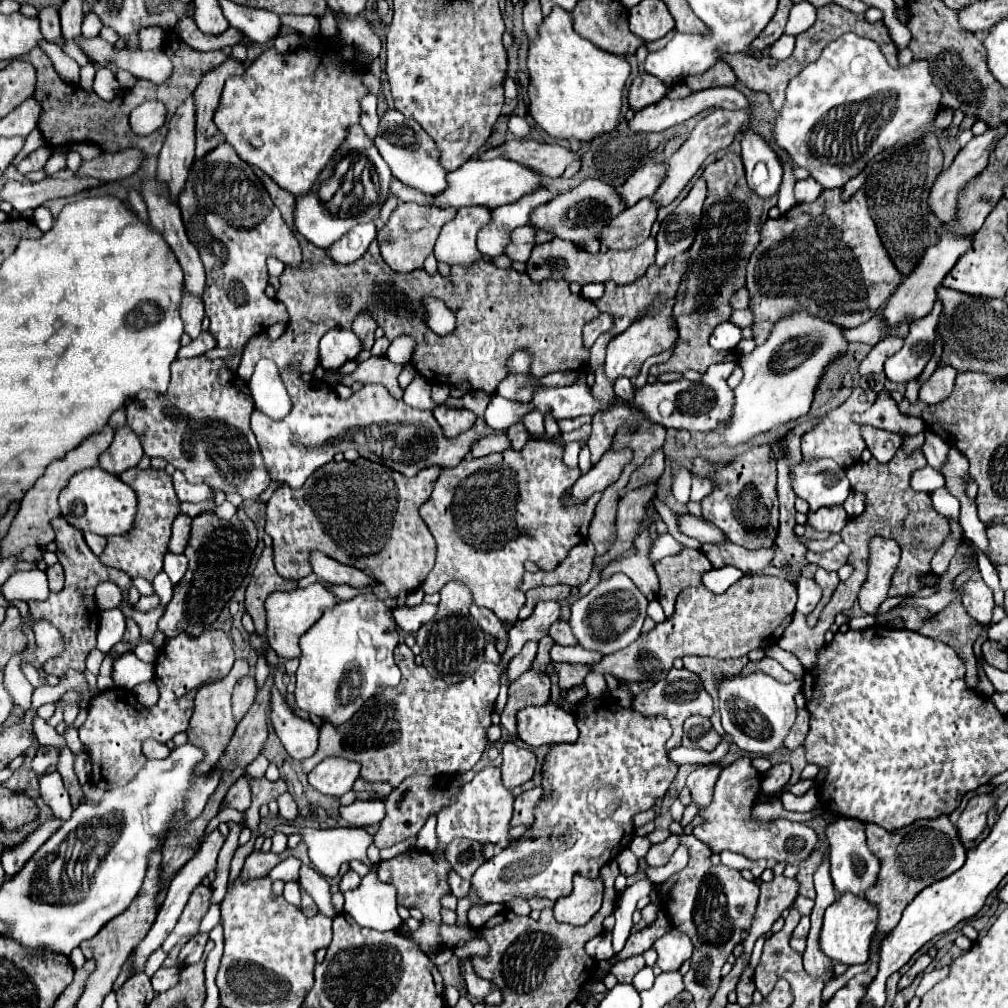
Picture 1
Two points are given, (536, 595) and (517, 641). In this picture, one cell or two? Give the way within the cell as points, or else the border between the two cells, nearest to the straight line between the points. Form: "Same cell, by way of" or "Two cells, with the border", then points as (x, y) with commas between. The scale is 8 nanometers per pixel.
Two cells, with the border (518, 619), (526, 620), (527, 618), (529, 618), (529, 616), (531, 616), (531, 614), (533, 613), (535, 606), (539, 602), (545, 600), (560, 600)

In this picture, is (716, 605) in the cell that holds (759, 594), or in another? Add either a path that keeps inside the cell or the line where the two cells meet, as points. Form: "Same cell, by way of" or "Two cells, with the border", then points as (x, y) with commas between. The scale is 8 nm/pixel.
Same cell, by way of (718, 603)

